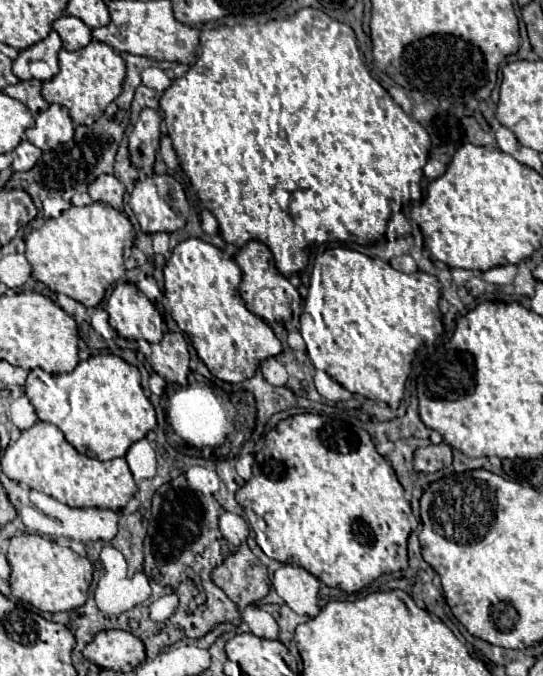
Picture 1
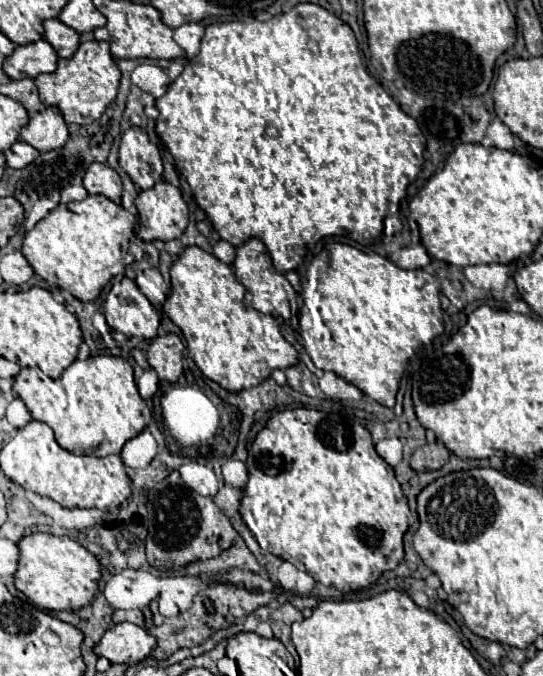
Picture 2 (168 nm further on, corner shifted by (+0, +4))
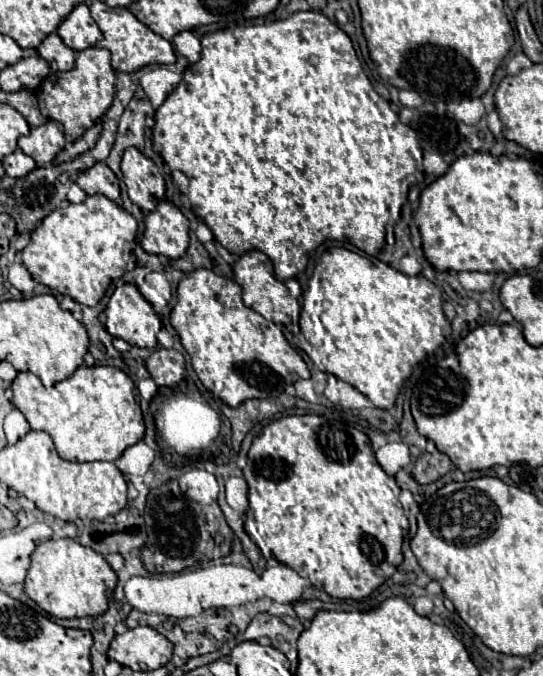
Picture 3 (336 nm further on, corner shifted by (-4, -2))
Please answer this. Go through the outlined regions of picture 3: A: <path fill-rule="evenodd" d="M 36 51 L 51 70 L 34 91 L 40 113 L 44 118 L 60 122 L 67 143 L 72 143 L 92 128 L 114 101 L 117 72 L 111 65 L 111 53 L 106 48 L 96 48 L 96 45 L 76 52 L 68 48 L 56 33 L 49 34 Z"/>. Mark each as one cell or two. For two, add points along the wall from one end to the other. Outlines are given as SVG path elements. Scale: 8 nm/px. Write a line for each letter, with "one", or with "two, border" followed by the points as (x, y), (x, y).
A: two, border (77, 52), (73, 66), (70, 69), (66, 71), (51, 71)

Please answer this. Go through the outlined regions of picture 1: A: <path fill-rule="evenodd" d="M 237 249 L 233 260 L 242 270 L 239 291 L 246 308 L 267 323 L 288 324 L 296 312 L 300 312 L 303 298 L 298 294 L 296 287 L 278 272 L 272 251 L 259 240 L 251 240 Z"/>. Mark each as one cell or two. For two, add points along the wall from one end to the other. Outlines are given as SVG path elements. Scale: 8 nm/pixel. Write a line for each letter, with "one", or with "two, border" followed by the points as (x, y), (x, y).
A: one

